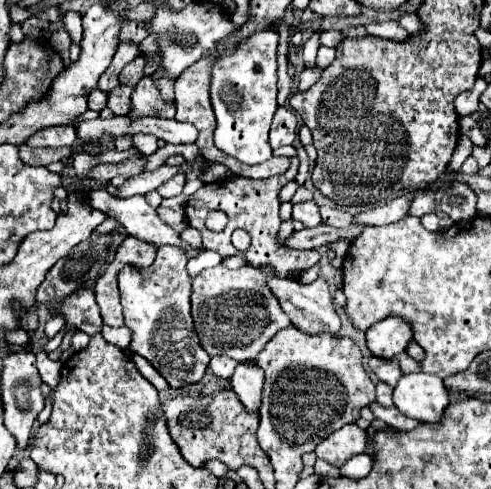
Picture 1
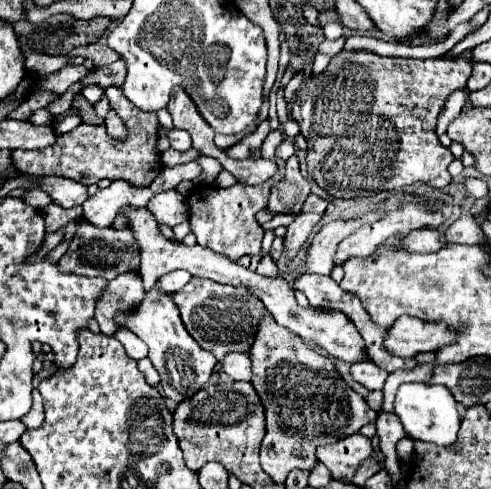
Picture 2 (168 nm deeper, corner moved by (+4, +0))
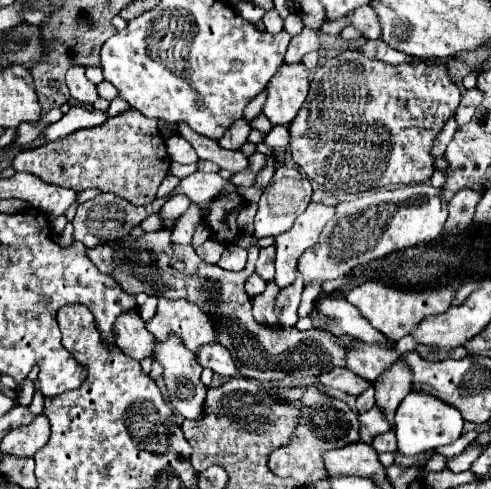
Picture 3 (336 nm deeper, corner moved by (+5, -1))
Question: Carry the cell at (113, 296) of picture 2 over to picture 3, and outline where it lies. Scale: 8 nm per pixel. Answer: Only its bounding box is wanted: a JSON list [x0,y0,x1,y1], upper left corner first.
[114,311,154,361]

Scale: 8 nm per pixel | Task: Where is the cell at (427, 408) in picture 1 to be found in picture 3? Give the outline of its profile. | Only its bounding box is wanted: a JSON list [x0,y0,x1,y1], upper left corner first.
[380,391,464,467]

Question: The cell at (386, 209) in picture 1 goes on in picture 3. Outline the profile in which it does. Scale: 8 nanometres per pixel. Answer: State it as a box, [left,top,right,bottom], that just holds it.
[274,273,304,327]

